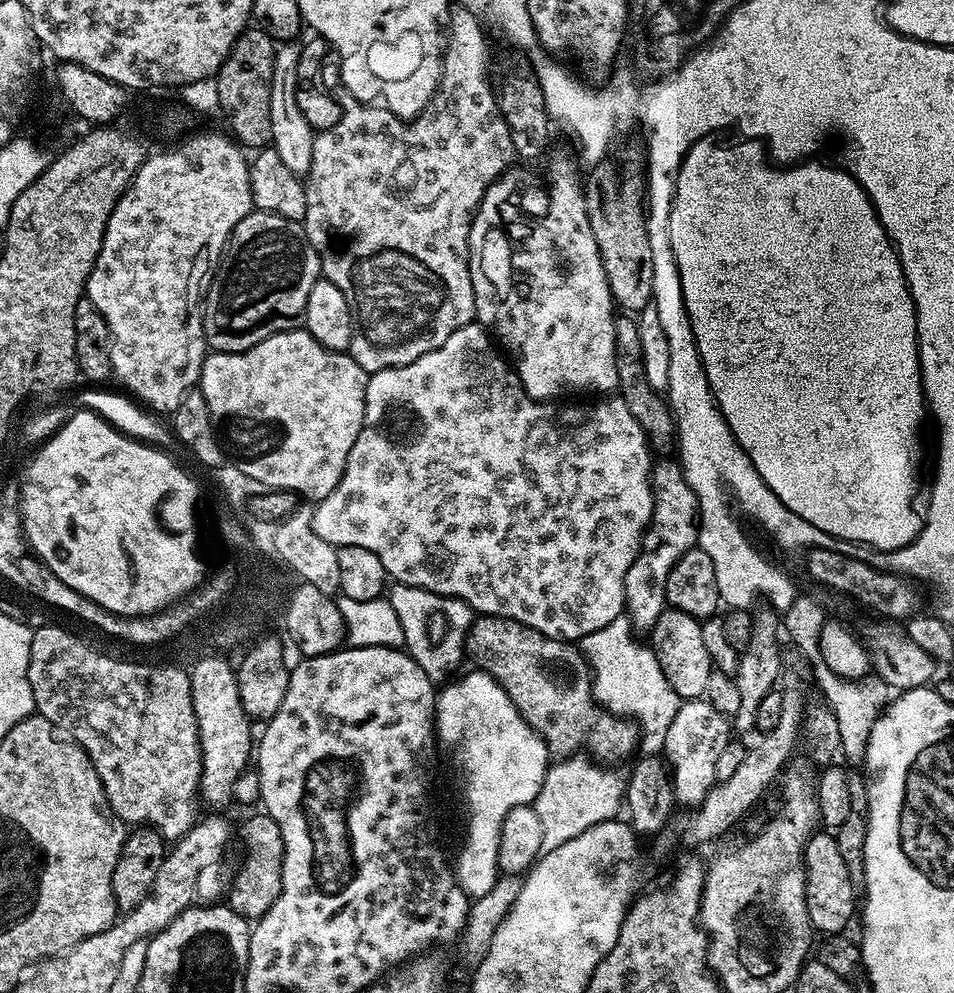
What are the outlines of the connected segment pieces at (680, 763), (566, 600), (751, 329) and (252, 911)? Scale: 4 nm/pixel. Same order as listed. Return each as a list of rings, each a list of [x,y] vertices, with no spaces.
[[[707,700],[683,701],[674,714],[674,722],[670,722],[670,730],[666,730],[666,742],[662,755],[672,774],[672,794],[677,805],[688,804],[695,806],[701,804],[712,785],[717,783],[714,774],[714,765],[718,763],[718,754],[730,742],[729,717],[723,716]]]
[[[473,322],[462,326],[458,330],[454,330],[454,334],[450,334],[450,338],[446,338],[446,342],[442,342],[440,348],[430,349],[414,362],[410,362],[406,366],[378,370],[369,375],[368,385],[366,386],[366,398],[364,399],[364,425],[358,434],[358,442],[354,442],[354,450],[350,450],[350,458],[346,462],[346,470],[342,474],[338,486],[325,500],[321,500],[315,505],[312,512],[314,534],[318,534],[318,538],[322,538],[327,544],[333,546],[362,546],[362,550],[370,550],[374,554],[378,554],[378,562],[382,562],[382,566],[387,570],[389,577],[395,583],[409,584],[415,588],[430,590],[434,594],[453,596],[459,600],[465,600],[472,607],[473,613],[486,616],[505,616],[507,620],[517,620],[519,624],[525,624],[542,634],[553,636],[555,640],[579,642],[583,640],[586,634],[590,634],[594,630],[602,630],[602,626],[614,622],[614,618],[618,618],[624,612],[624,579],[626,578],[626,570],[630,570],[634,558],[640,553],[640,538],[644,534],[644,529],[648,527],[649,522],[652,520],[652,481],[650,479],[650,471],[654,460],[650,455],[650,445],[644,436],[642,426],[638,426],[638,418],[634,418],[634,414],[630,414],[628,403],[619,398],[600,398],[597,399],[600,400],[597,404],[564,404],[561,408],[558,406],[559,403],[556,402],[531,400],[524,393],[524,388],[520,384],[520,377],[514,371],[513,365],[509,361],[507,364],[496,353],[495,347],[497,348],[497,345],[494,343],[493,337],[479,323]]]
[[[712,138],[695,141],[684,153],[679,168],[675,169],[672,204],[668,207],[668,241],[670,250],[674,254],[676,273],[682,286],[684,309],[690,318],[690,326],[696,339],[700,361],[706,370],[706,378],[710,382],[710,390],[716,400],[716,405],[724,415],[724,420],[730,426],[734,438],[740,443],[741,450],[750,458],[754,470],[758,470],[758,474],[766,482],[766,486],[770,486],[770,490],[774,490],[774,494],[778,494],[782,503],[790,510],[794,510],[794,514],[798,514],[798,518],[806,518],[806,522],[818,526],[818,530],[830,534],[840,542],[857,540],[860,544],[881,548],[881,553],[884,554],[892,553],[895,548],[906,548],[916,539],[917,532],[922,528],[921,517],[919,515],[916,517],[916,512],[912,509],[912,499],[916,496],[916,464],[912,459],[915,458],[916,447],[920,444],[920,423],[924,420],[924,412],[926,416],[926,397],[920,375],[920,347],[916,345],[916,307],[900,265],[900,256],[897,254],[891,238],[886,234],[866,190],[862,190],[860,183],[844,171],[843,167],[831,168],[828,164],[812,164],[816,162],[796,162],[791,166],[773,166],[766,159],[765,145],[755,138],[745,139],[743,141],[745,144],[715,144],[714,141],[715,139]]]
[[[267,814],[248,816],[240,828],[240,840],[244,843],[244,857],[240,860],[240,868],[235,869],[231,884],[227,888],[227,907],[234,909],[243,920],[255,922],[274,906],[278,894],[282,890],[282,866],[284,865],[284,843],[282,830],[278,830],[278,822]]]

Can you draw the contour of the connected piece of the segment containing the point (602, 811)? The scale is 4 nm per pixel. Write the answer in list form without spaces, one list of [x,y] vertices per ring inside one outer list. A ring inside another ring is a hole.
[[[573,754],[549,767],[544,775],[542,790],[538,790],[531,803],[538,814],[538,822],[542,824],[541,853],[558,850],[562,842],[578,838],[582,830],[588,830],[598,822],[617,819],[619,812],[616,811],[619,808],[621,811],[626,800],[626,780],[612,768],[615,767],[601,766],[584,754]]]

